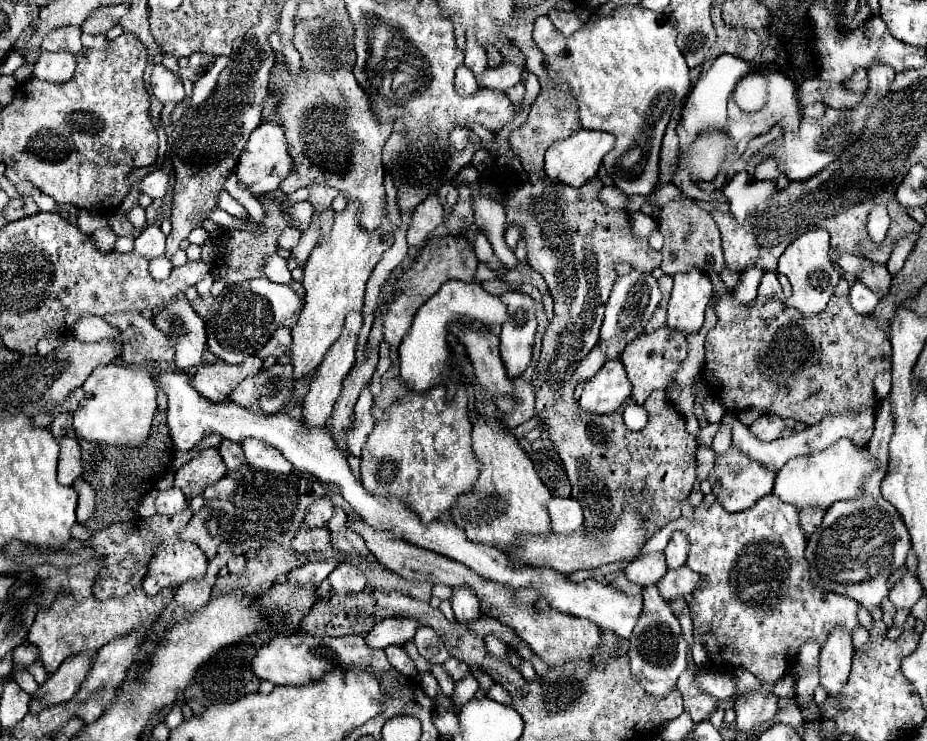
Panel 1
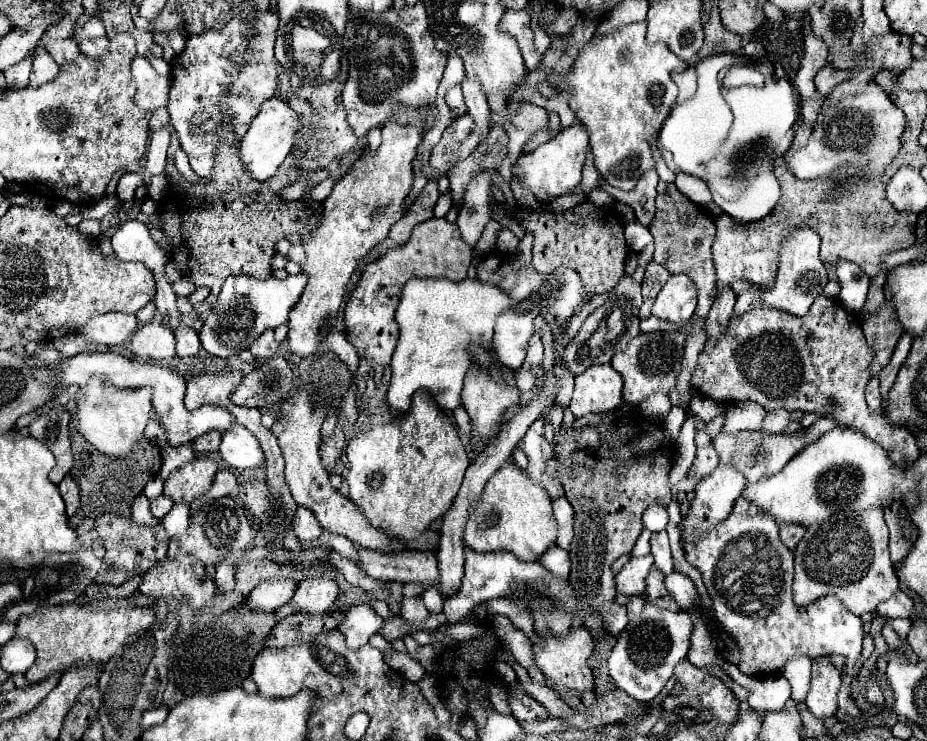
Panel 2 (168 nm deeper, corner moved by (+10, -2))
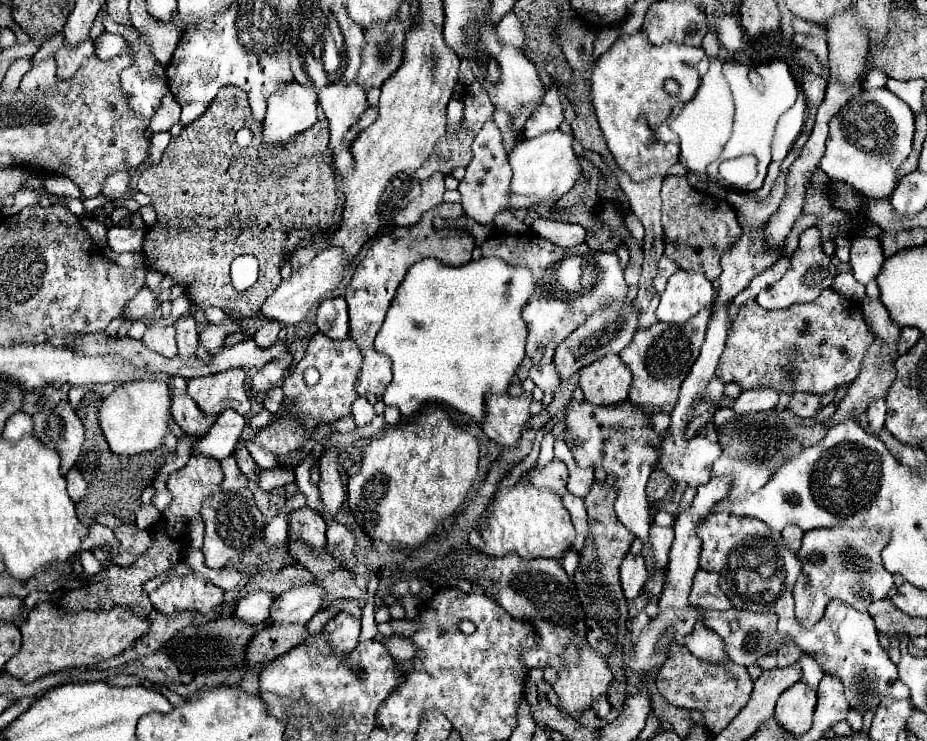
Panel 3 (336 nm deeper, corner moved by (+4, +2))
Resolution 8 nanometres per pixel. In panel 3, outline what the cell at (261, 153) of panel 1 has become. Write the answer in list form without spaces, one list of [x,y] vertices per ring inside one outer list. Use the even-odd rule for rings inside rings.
[[[298,82],[286,84],[268,98],[264,118],[264,142],[286,144],[300,130],[310,128],[318,118],[318,96],[312,86]]]

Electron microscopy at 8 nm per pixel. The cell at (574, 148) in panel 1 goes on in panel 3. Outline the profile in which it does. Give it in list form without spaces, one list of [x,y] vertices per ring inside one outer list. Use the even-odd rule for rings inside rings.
[[[554,130],[546,132],[538,138],[520,140],[518,146],[508,154],[510,166],[514,166],[514,176],[510,182],[510,192],[522,194],[522,196],[536,196],[536,198],[548,198],[548,196],[564,196],[574,182],[578,180],[582,168],[580,162],[572,150],[572,134]]]

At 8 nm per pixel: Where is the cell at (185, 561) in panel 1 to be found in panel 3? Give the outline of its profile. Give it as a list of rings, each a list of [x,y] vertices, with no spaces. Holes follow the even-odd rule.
[[[172,578],[150,594],[154,608],[162,614],[192,610],[206,614],[222,602],[224,590],[206,578]]]

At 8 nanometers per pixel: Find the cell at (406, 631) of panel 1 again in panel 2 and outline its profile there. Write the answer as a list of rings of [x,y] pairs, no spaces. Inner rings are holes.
[[[368,604],[354,606],[348,614],[340,624],[340,632],[346,636],[346,646],[352,650],[362,648],[370,640],[370,636],[378,634],[384,626],[384,620]]]

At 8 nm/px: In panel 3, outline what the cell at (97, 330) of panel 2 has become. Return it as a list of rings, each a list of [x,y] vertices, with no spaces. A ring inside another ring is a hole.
[[[142,288],[130,302],[128,302],[128,312],[124,314],[124,318],[134,318],[134,320],[142,320],[142,318],[150,318],[156,310],[156,298],[152,294],[150,288]]]

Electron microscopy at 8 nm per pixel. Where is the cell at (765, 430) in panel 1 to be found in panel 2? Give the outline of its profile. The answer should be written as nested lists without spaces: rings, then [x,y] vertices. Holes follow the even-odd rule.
[[[782,408],[780,410],[772,410],[764,418],[762,432],[766,432],[766,434],[780,434],[788,424],[790,424],[788,410],[782,410]]]

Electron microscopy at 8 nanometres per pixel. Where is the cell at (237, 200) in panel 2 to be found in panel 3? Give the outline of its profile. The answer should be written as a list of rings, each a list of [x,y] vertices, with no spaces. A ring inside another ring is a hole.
[[[226,86],[226,88],[220,88],[218,90],[218,96],[216,100],[212,100],[210,108],[204,112],[204,116],[200,116],[198,120],[194,120],[194,124],[188,124],[182,128],[180,136],[172,138],[166,152],[162,154],[160,162],[156,166],[148,166],[140,178],[138,178],[138,190],[148,194],[152,200],[150,204],[156,208],[156,214],[158,214],[158,220],[152,228],[146,230],[146,236],[144,236],[144,244],[142,244],[142,252],[150,264],[152,270],[158,270],[170,278],[174,278],[178,282],[178,286],[184,288],[184,294],[194,302],[194,306],[198,308],[206,308],[206,306],[218,306],[222,308],[228,316],[238,316],[238,318],[250,318],[254,316],[256,312],[256,302],[260,300],[260,304],[264,304],[264,300],[278,288],[280,284],[280,268],[282,264],[294,254],[294,250],[310,240],[312,236],[324,232],[324,230],[330,230],[334,226],[334,230],[340,226],[342,222],[342,210],[340,210],[340,196],[338,196],[338,186],[336,186],[336,170],[334,170],[334,160],[332,160],[332,152],[328,148],[328,120],[320,120],[316,122],[314,126],[310,126],[306,132],[300,132],[300,136],[294,136],[294,140],[290,140],[290,144],[286,144],[286,148],[278,148],[278,144],[274,144],[274,148],[270,148],[270,144],[262,144],[262,122],[254,120],[252,118],[252,112],[250,112],[250,106],[248,106],[248,98],[246,98],[246,92],[242,92],[240,88],[234,88],[234,86]],[[242,254],[252,254],[258,258],[258,264],[260,264],[260,274],[258,274],[258,280],[256,284],[246,290],[246,292],[236,292],[234,286],[232,286],[232,280],[230,280],[230,262],[236,258],[236,256],[242,256]]]

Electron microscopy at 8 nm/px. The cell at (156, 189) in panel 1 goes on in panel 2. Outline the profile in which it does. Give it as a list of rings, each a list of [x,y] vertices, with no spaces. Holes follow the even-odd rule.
[[[126,172],[126,174],[120,178],[120,182],[118,182],[116,196],[118,196],[120,200],[132,200],[132,198],[134,198],[134,192],[136,192],[136,188],[138,188],[140,184],[144,184],[144,178],[142,178],[140,172],[136,172],[136,174]]]

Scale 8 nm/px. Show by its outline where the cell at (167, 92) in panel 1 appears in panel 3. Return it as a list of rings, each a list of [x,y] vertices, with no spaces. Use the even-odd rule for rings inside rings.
[[[128,66],[120,72],[120,88],[128,98],[130,110],[146,120],[154,116],[160,106],[160,98],[168,92],[166,80],[140,74],[136,66]]]

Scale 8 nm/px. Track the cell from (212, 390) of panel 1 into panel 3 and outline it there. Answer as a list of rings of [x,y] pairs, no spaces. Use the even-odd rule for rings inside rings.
[[[232,368],[214,376],[188,380],[186,392],[206,416],[218,416],[228,408],[246,416],[250,412],[250,398],[244,390],[244,380],[244,370]]]

